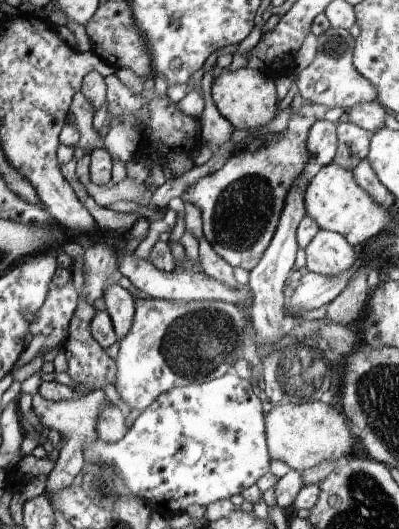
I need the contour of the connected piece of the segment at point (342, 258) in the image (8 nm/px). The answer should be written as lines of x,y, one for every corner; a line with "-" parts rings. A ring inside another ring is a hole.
319,231
305,251
306,267
310,272
336,277
355,264
360,250
352,247
344,236

